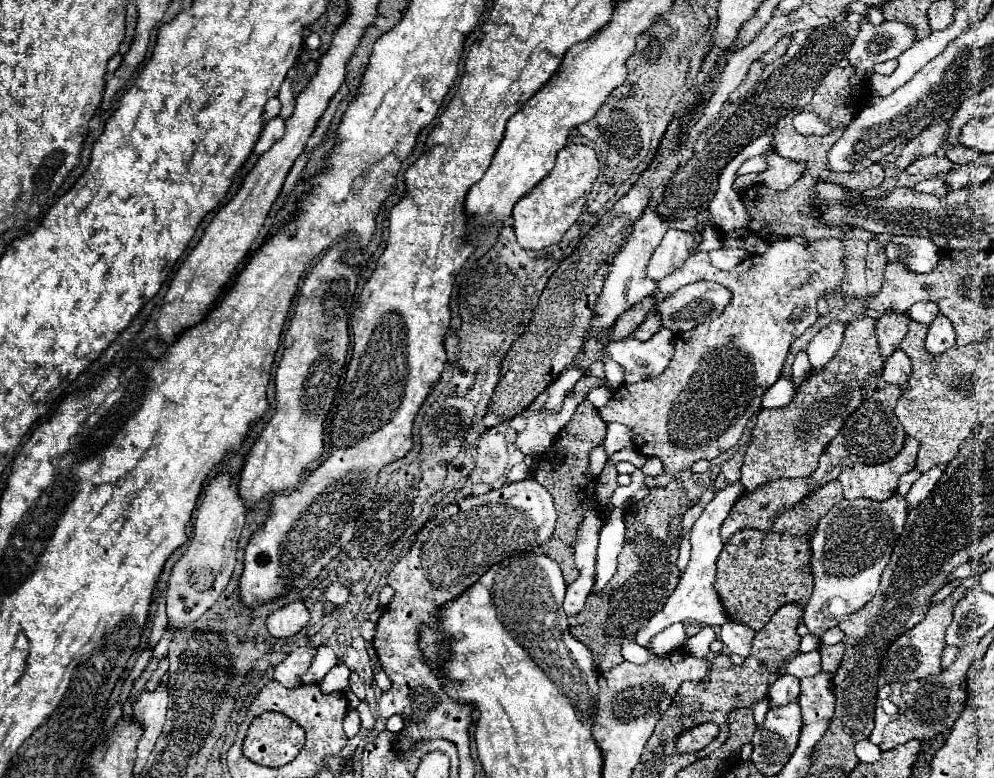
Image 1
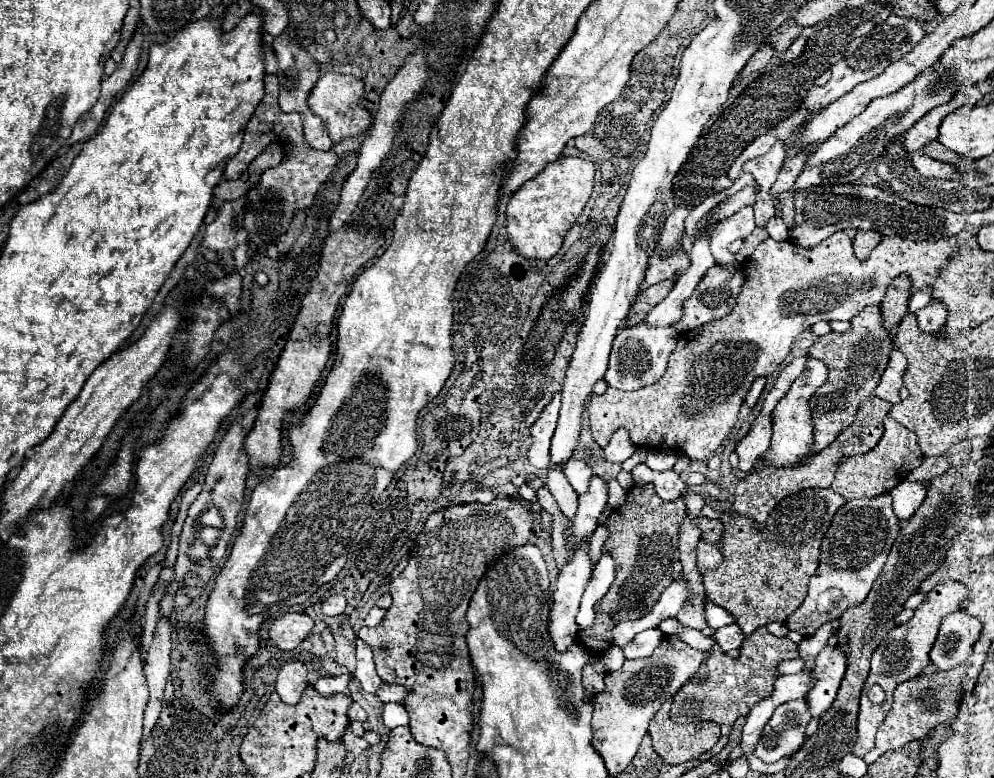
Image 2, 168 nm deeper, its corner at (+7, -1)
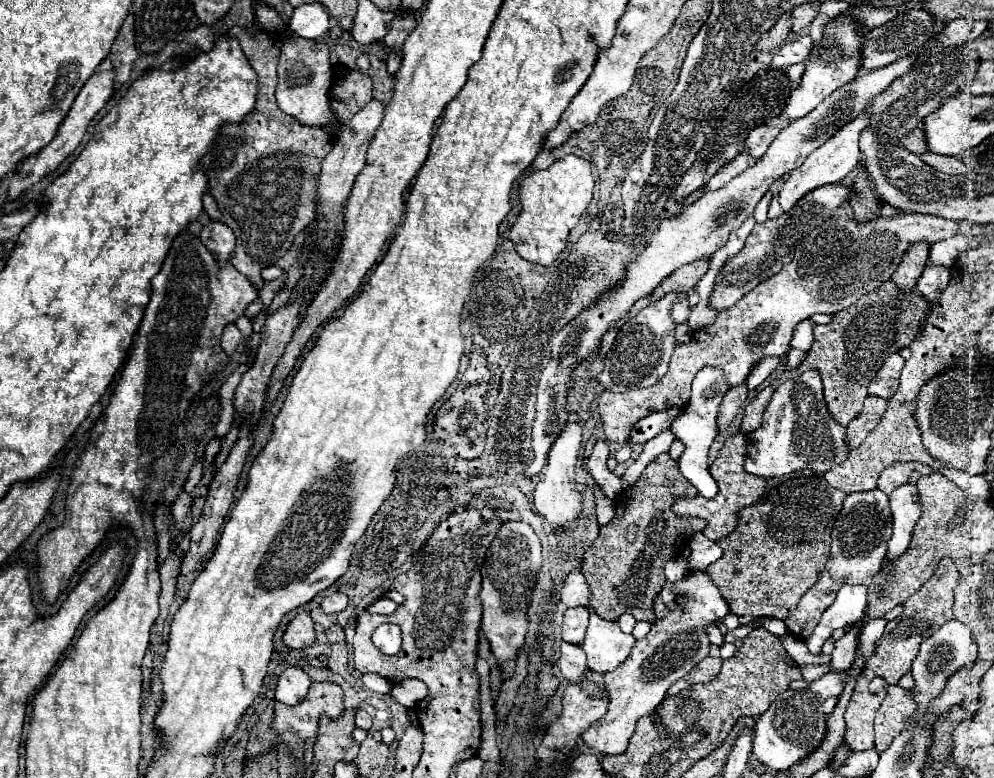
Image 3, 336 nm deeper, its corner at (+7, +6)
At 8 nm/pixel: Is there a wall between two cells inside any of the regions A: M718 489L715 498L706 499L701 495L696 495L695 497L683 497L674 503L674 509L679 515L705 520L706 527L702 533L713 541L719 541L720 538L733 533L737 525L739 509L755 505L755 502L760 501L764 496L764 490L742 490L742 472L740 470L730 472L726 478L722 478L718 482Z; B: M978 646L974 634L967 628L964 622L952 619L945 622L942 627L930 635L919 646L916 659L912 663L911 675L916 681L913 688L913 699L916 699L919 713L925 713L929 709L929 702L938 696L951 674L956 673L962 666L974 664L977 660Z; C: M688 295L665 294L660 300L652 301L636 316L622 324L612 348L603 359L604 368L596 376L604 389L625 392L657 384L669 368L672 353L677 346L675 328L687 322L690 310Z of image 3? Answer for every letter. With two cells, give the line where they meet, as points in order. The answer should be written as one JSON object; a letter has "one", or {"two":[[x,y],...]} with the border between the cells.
{"A":"one","B":"one","C":{"two":[[678,295],[670,309],[670,317],[676,324]]}}

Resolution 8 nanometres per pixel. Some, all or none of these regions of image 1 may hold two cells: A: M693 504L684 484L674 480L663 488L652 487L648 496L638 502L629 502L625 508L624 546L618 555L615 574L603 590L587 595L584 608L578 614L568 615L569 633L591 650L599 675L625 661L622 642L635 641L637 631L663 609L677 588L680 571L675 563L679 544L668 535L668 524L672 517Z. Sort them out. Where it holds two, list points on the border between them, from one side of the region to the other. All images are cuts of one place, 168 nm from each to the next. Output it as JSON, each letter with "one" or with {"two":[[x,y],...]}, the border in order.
{"A":"one"}

